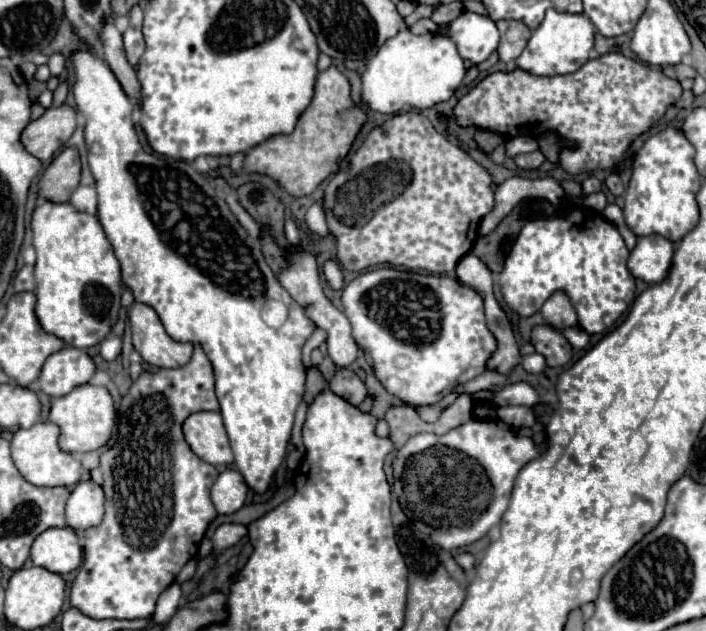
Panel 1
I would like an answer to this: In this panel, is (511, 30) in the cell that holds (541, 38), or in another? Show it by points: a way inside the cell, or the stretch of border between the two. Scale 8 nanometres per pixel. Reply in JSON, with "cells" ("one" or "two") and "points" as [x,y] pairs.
{"cells":"two","points":[[512,65],[516,58],[524,51],[524,48],[526,48],[528,40],[532,37],[532,31]]}

